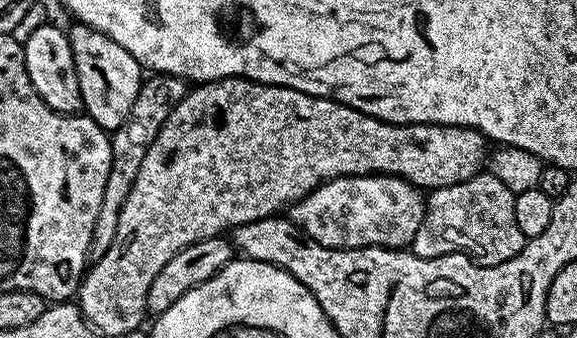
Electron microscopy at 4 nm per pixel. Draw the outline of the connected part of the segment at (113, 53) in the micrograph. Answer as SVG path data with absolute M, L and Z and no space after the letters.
M73 23L73 26L68 26L67 32L75 59L84 112L100 129L118 129L127 119L131 103L135 103L135 95L139 95L143 80L141 64L130 53L123 51L123 47L115 43L115 39L103 35L89 25Z

